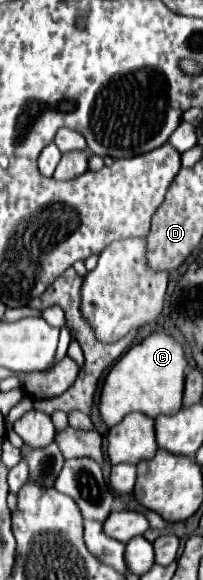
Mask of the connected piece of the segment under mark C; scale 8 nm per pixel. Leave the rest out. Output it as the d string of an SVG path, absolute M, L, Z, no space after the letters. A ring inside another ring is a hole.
M153 332L139 344L131 346L109 370L99 412L107 426L115 426L123 420L125 414L143 412L151 418L159 414L173 414L183 408L183 390L185 390L185 372L187 372L187 358L183 346L165 332Z

